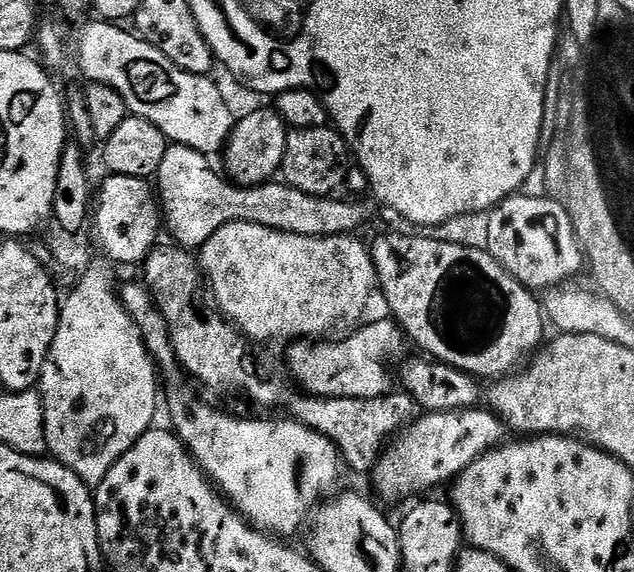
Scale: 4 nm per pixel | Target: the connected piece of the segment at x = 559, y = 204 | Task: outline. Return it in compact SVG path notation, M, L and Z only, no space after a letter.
M550 195L522 196L508 197L489 210L485 218L486 252L494 256L496 263L500 263L508 275L531 291L545 291L573 282L570 280L581 269L583 272L584 258L565 204L561 200L553 201L555 198Z

